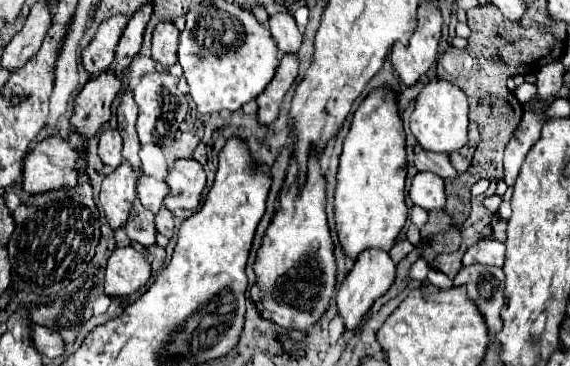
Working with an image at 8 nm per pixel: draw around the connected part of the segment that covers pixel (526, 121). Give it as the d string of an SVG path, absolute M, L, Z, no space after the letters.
M525 106L525 114L521 118L521 124L517 126L517 130L513 132L513 138L509 140L509 144L505 146L505 156L503 156L503 182L507 186L513 186L519 174L519 168L527 156L527 152L531 150L531 146L539 140L539 132L541 132L541 120L543 120L543 112L529 112Z

